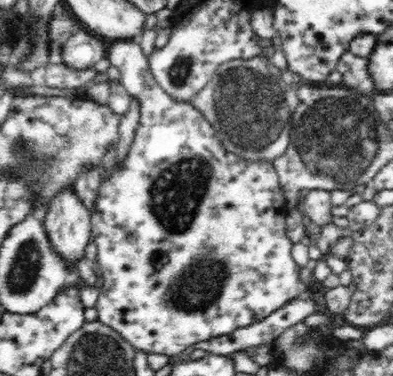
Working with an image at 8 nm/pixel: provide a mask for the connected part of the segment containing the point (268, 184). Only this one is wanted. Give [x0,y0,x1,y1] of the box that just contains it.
[91,40,307,356]

